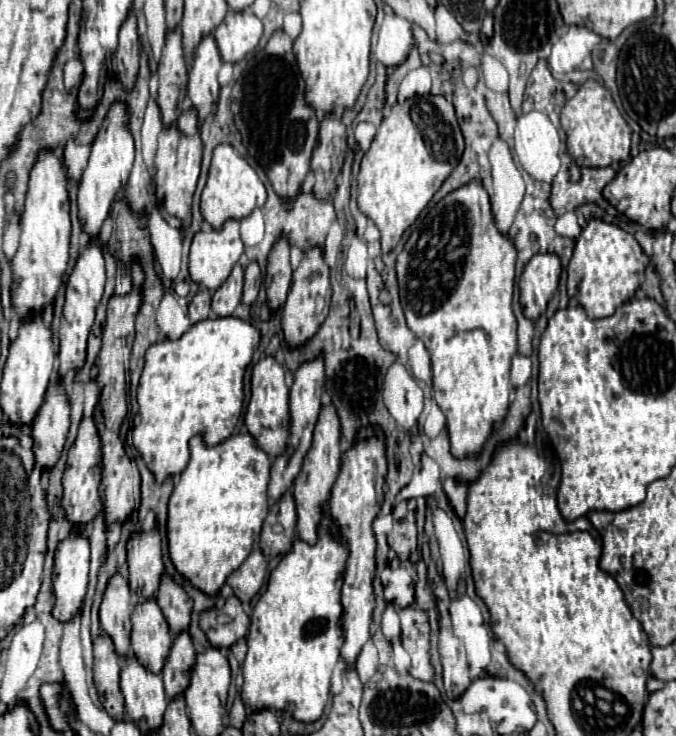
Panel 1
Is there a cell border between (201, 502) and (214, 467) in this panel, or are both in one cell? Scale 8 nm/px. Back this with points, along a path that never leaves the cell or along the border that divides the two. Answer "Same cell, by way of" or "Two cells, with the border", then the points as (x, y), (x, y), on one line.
Same cell, by way of (210, 485)

